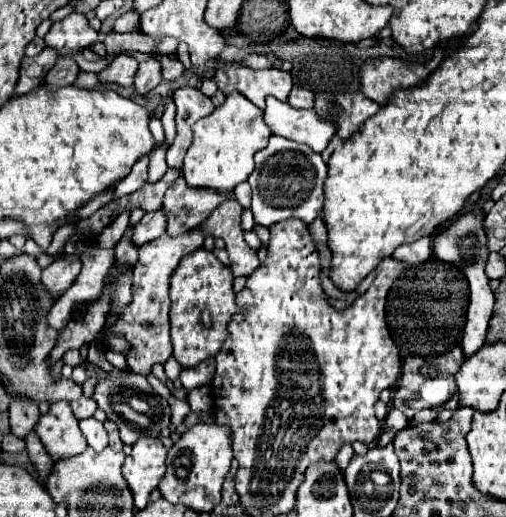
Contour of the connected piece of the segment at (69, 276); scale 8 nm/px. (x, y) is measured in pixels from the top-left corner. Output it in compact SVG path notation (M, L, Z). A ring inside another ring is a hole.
M64 255L42 271L42 283L48 289L48 293L56 299L74 283L74 279L80 273L80 267L82 263L76 255Z

